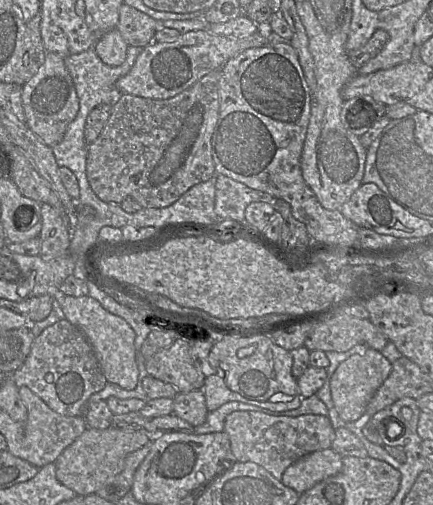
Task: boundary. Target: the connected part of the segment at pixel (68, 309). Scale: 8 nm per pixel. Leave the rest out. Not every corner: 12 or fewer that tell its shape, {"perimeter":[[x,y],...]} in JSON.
{"perimeter":[[55,296],[107,382],[133,390],[135,332],[87,296]]}

